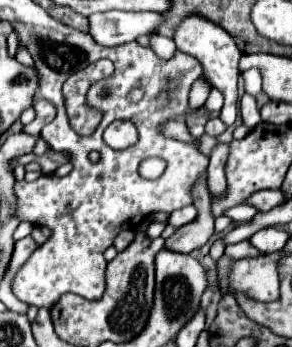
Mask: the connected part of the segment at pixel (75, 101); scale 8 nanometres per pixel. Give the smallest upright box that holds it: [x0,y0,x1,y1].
[63,59,113,135]

